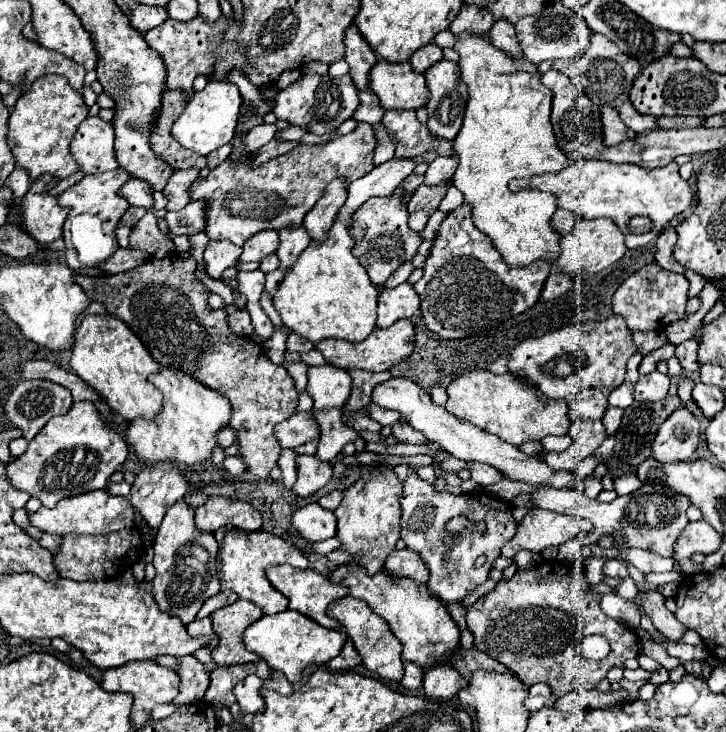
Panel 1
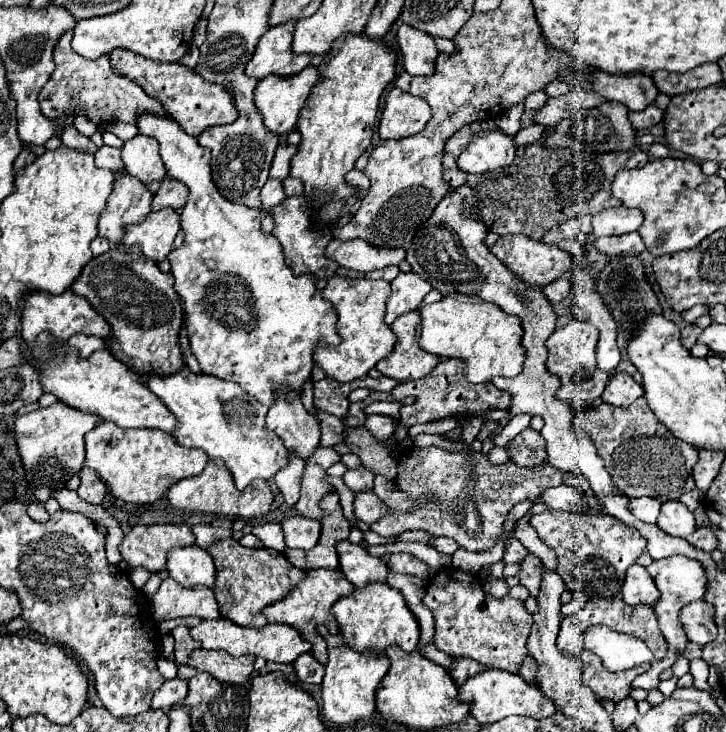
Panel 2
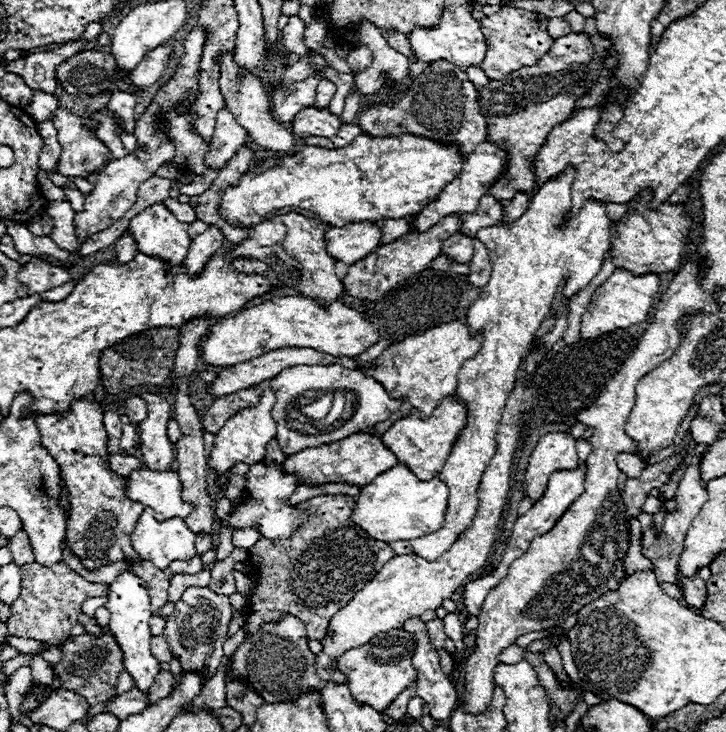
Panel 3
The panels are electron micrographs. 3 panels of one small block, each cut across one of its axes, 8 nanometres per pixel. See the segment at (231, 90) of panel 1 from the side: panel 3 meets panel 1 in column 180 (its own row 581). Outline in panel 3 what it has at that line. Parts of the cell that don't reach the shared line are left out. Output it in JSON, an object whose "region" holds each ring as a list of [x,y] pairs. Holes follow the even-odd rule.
{"region":[[[124,570],[118,574],[116,582],[112,582],[108,586],[108,602],[106,608],[110,612],[110,632],[116,638],[118,646],[122,648],[122,664],[124,664],[124,672],[128,672],[134,680],[134,686],[138,690],[150,690],[150,686],[154,684],[156,674],[160,672],[160,664],[156,662],[156,658],[150,652],[150,626],[148,620],[152,616],[150,610],[150,596],[148,596],[148,588],[144,584],[144,580],[140,576],[136,576],[130,570]]]}

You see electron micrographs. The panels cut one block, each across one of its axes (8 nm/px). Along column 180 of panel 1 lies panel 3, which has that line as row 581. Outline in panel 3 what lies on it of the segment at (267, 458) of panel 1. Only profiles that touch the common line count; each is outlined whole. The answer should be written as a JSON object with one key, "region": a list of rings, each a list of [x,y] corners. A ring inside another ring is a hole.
{"region":[[[314,496],[298,506],[306,506],[310,516],[288,540],[260,538],[248,550],[254,570],[256,566],[260,570],[258,590],[248,600],[254,610],[246,622],[248,634],[254,634],[258,624],[276,620],[280,614],[294,614],[306,626],[310,640],[324,640],[330,618],[344,608],[344,596],[354,596],[358,584],[368,584],[396,556],[390,544],[372,540],[368,532],[352,524],[356,506],[352,496]]]}

